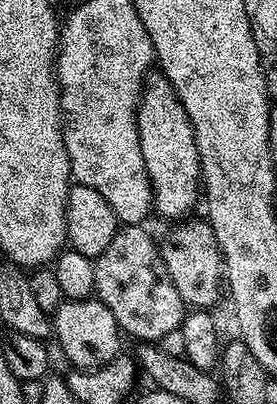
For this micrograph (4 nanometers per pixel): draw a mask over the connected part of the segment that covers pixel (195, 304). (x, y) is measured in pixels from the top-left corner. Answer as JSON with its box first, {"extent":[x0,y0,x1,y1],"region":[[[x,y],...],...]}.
{"extent":[160,219,225,311],"region":[[[185,219],[174,224],[170,228],[173,230],[165,238],[160,238],[161,261],[167,267],[167,275],[171,283],[175,283],[175,291],[179,291],[186,306],[209,311],[214,308],[212,305],[223,297],[225,260],[215,239],[215,231],[211,231],[208,220],[193,220]]]}

